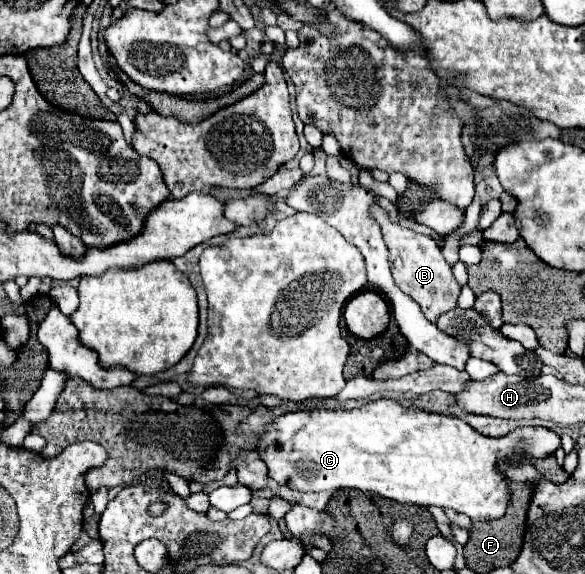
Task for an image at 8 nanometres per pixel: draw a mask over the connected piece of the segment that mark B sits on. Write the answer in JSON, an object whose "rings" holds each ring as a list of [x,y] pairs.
{"rings":[[[374,204],[370,208],[372,218],[380,224],[382,234],[384,234],[384,242],[390,250],[390,264],[392,264],[392,276],[396,286],[408,294],[414,302],[418,302],[418,306],[422,308],[424,316],[434,322],[442,312],[448,312],[450,308],[456,306],[456,300],[460,296],[460,284],[456,282],[448,262],[444,260],[438,244],[428,236],[428,234],[420,234],[414,232],[410,228],[400,226],[398,222],[392,222],[390,216],[386,214],[386,210],[378,204]]]}

